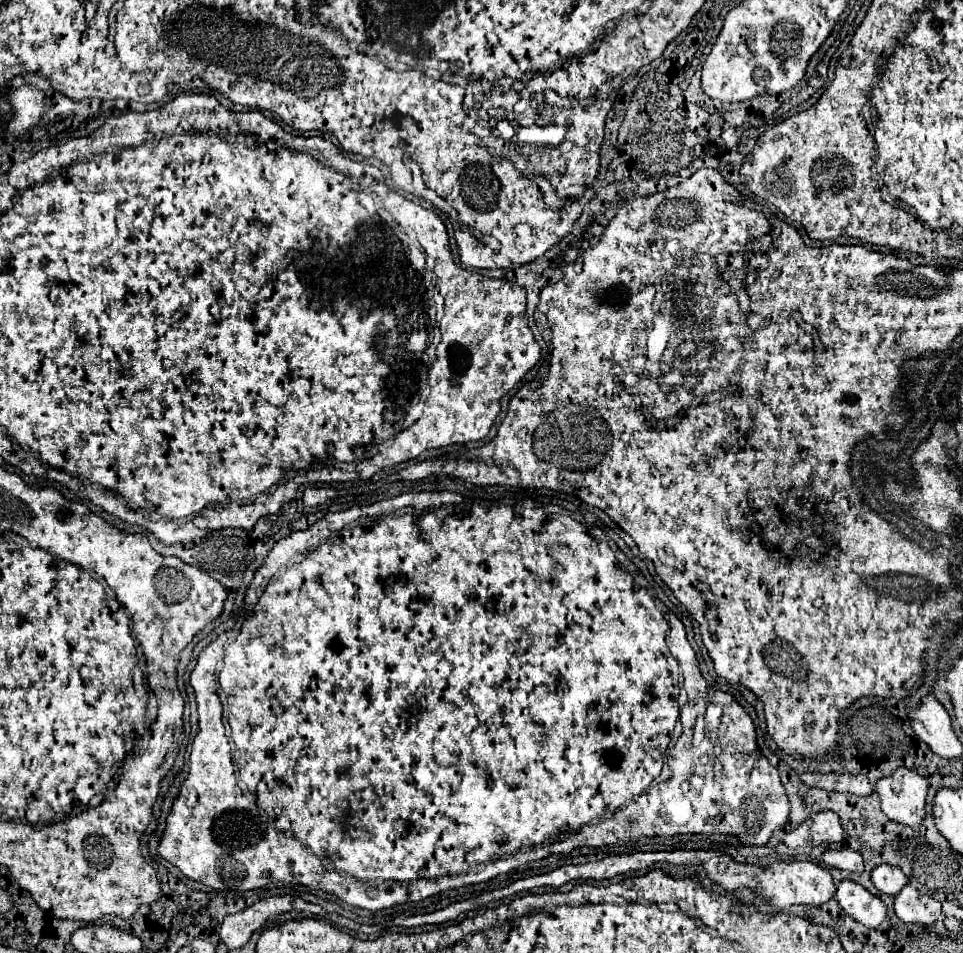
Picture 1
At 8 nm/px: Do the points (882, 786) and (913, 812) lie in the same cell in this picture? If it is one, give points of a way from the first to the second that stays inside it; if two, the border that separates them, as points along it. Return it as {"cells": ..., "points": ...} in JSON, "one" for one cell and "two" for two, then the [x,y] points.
{"cells":"one","points":[[898,803]]}

